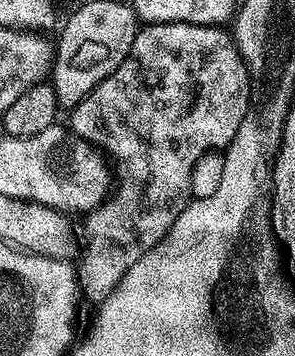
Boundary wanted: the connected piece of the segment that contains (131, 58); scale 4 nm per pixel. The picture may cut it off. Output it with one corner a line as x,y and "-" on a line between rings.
157,21
137,28
134,43
126,55
126,59
118,67
118,71
114,71
109,77
102,79
102,83
98,83
98,87
94,87
94,91
90,91
90,95
86,95
86,99
82,99
82,103
78,103
76,108
71,110
70,117
72,117
72,122
70,122
70,128
72,132
86,139
91,145
104,150
113,158
116,156
124,164
124,178
121,181
119,178
114,196
111,196
104,204
97,209
93,209
91,213
83,218
84,229
82,225
82,233
83,236
84,233
88,236
88,243
85,247
83,244
82,247
84,269
82,265
81,288
87,296
89,293
90,296
97,297
97,299
107,297
115,289
117,283
126,275
128,268
138,259
142,259
142,255
149,253
168,234
170,227
176,222
180,212
187,207
189,201
193,200
192,172
195,171
196,164
200,161
200,156
203,153
210,152
211,149
217,149
217,151
227,149
229,143
234,139
234,135
238,135
238,127
242,124
242,119
246,119
246,111
252,99
253,83
248,68
244,65
242,55
238,51
233,34
224,32
228,31
215,25
191,25
181,21

